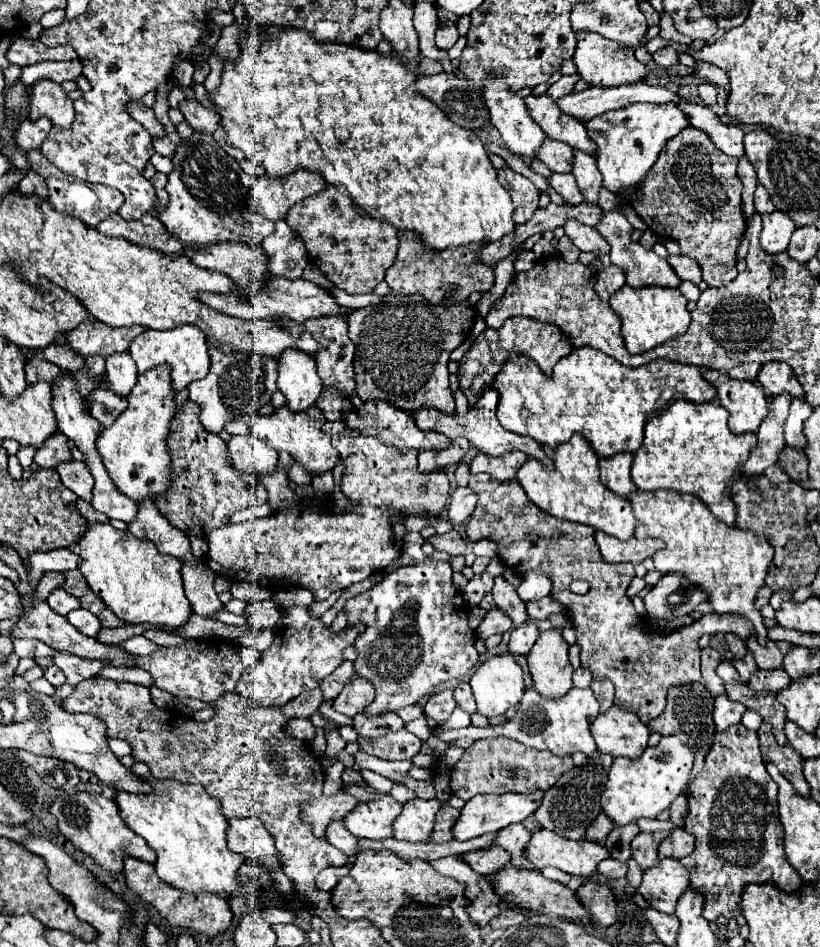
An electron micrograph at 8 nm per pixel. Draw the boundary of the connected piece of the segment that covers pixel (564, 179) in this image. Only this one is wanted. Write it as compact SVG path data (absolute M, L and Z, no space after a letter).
M567 172L567 174L553 174L551 176L551 188L557 190L565 198L565 202L571 204L571 206L585 202L583 194L577 190L577 184L575 184L575 178L573 178L571 172Z

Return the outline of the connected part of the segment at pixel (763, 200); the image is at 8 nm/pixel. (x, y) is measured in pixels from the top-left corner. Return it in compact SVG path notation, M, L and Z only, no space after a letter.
M759 184L757 190L755 190L755 208L757 208L759 214L771 214L771 212L775 210L773 200L769 198L767 190L765 190L761 184Z

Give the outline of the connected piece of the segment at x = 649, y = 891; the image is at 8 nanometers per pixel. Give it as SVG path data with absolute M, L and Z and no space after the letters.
M663 858L657 866L643 870L639 892L651 908L673 914L679 896L689 886L689 872L677 858Z

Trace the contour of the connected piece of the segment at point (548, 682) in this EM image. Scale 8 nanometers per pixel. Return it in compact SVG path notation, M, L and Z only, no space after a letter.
M553 628L539 634L539 640L527 656L527 664L537 692L545 698L563 696L573 688L569 646L559 630Z

